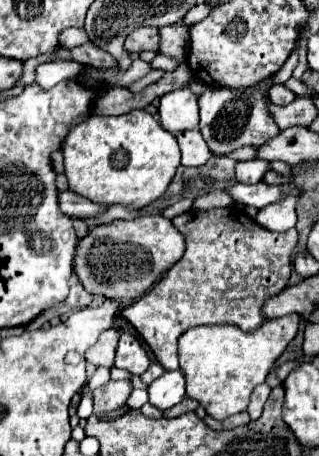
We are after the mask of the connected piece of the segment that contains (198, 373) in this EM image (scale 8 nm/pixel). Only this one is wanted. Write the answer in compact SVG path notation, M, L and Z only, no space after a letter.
M284 315L280 319L266 319L260 329L254 333L244 333L234 325L204 325L204 327L192 327L178 339L178 357L180 357L180 371L186 377L186 395L196 399L210 417L214 419L228 419L230 415L236 415L240 411L248 409L250 395L256 385L264 383L270 369L278 361L278 357L286 351L290 341L298 333L298 323L302 315Z

